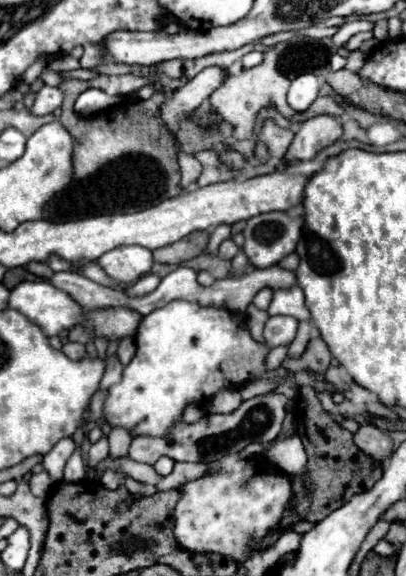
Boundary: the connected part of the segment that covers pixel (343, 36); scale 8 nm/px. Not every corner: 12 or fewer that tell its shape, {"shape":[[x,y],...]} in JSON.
{"shape":[[369,21],[345,23],[333,41],[343,47],[355,33],[371,31]]}

